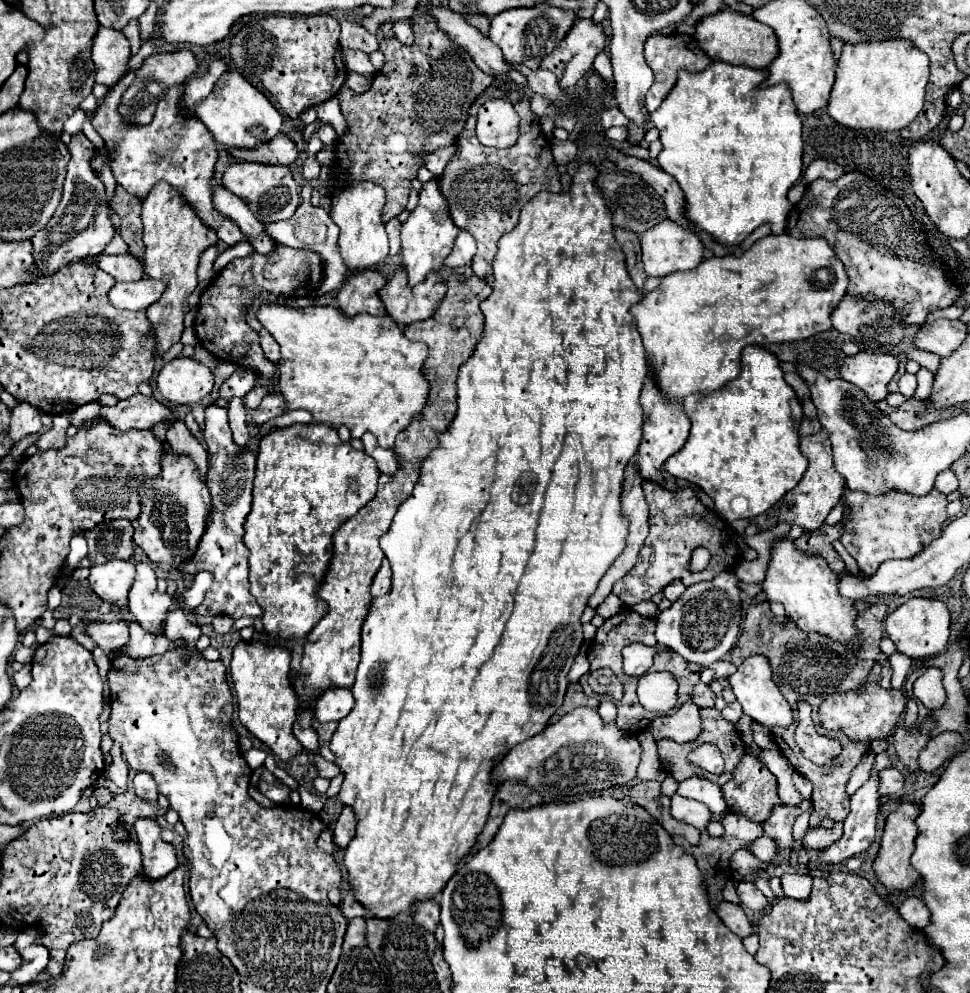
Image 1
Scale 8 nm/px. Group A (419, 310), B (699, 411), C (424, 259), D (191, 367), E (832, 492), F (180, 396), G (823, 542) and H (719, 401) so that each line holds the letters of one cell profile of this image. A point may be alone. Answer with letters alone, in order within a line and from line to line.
A
B H
C
D F
E
G

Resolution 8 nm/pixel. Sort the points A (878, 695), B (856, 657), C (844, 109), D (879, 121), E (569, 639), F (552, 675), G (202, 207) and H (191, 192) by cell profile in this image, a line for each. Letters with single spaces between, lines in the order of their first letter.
A
B
C D
E F
G H

